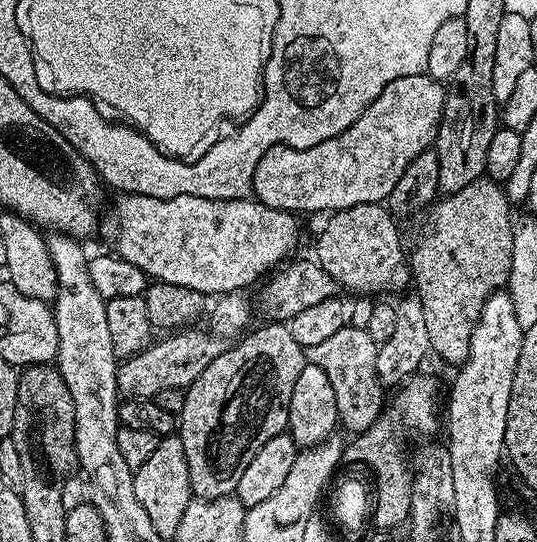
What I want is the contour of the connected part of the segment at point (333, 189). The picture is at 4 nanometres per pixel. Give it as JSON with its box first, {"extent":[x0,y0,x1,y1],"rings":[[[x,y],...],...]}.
{"extent":[251,72,447,214],"rings":[[[426,72],[422,74],[402,74],[397,80],[385,84],[381,96],[377,96],[377,100],[373,100],[373,104],[369,104],[369,108],[365,108],[365,112],[361,112],[361,116],[357,116],[357,120],[353,124],[349,124],[349,128],[345,128],[345,132],[341,132],[337,136],[333,136],[329,140],[325,140],[313,148],[298,150],[292,146],[284,146],[280,144],[267,150],[265,156],[261,158],[257,164],[257,168],[253,172],[253,184],[251,185],[251,188],[254,197],[258,202],[265,204],[269,208],[289,210],[292,212],[300,212],[299,210],[304,210],[307,214],[315,214],[318,210],[334,212],[337,210],[344,210],[345,208],[353,208],[357,204],[373,204],[374,202],[382,203],[389,196],[389,192],[393,192],[397,180],[401,180],[401,172],[405,172],[405,168],[409,168],[409,164],[413,164],[413,160],[417,160],[417,156],[421,156],[421,152],[432,149],[435,137],[439,131],[439,121],[443,115],[443,105],[445,104],[446,95],[447,91],[444,83],[431,78]]]}

